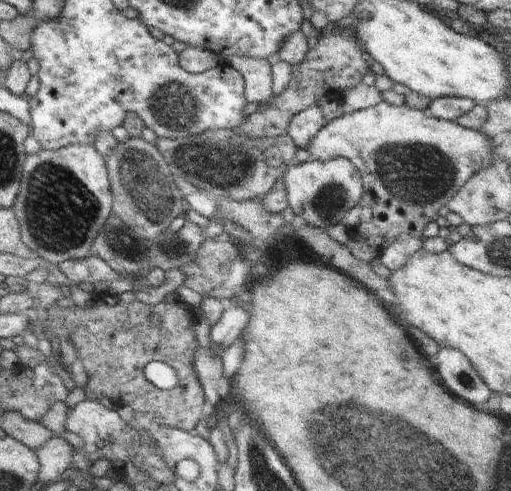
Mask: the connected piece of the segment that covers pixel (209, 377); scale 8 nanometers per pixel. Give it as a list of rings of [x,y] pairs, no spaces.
[[[198,347],[195,352],[193,364],[196,377],[198,377],[205,395],[205,401],[215,406],[222,398],[216,390],[218,381],[224,375],[222,360],[212,353],[211,348]]]

